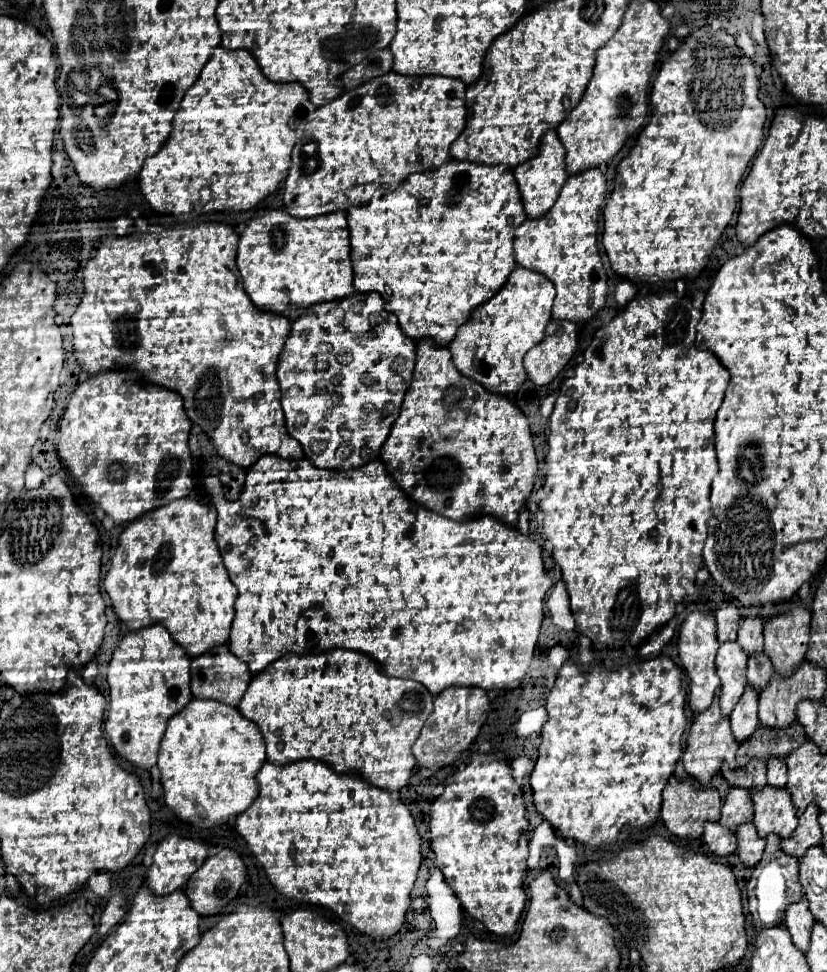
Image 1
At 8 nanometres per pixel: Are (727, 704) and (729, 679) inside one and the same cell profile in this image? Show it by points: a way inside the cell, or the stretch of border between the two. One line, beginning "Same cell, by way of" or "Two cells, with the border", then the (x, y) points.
Same cell, by way of (731, 692)

